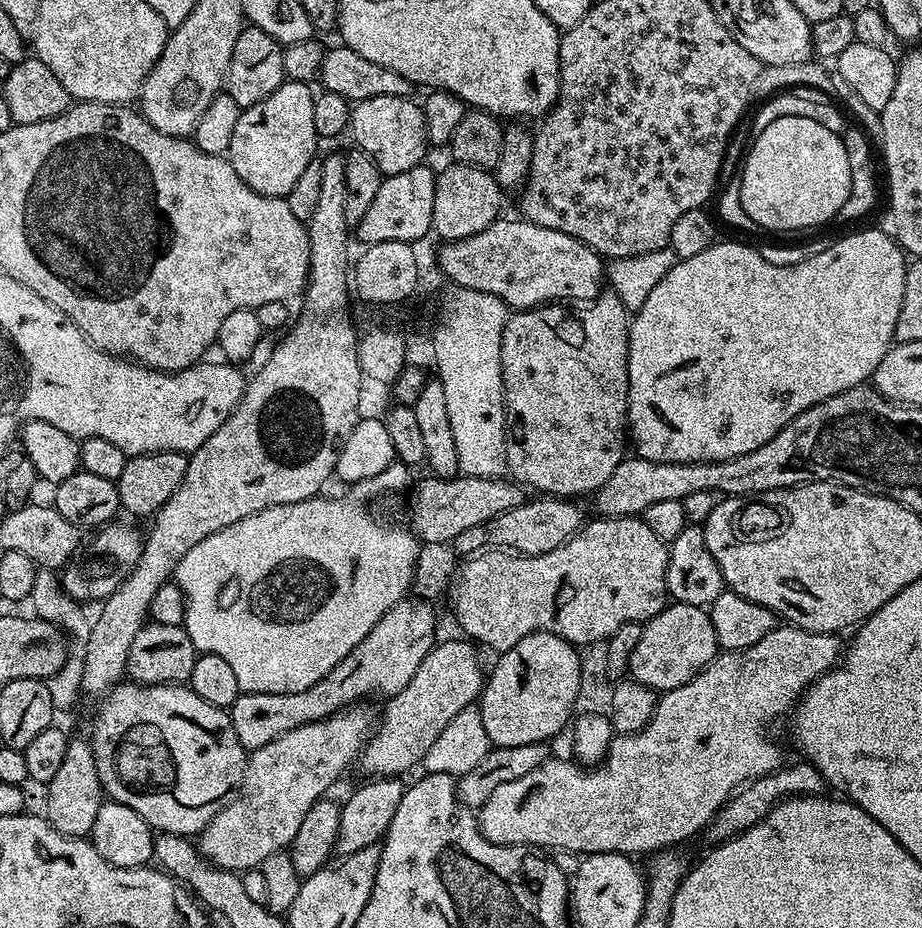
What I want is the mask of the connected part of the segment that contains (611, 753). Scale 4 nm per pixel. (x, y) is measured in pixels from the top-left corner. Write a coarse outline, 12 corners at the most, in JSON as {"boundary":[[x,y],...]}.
{"boundary":[[777,626],[657,699],[603,762],[478,809],[495,844],[655,854],[785,763],[839,635]]}

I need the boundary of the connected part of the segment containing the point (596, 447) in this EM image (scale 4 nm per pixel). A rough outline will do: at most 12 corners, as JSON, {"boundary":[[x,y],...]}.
{"boundary":[[516,310],[511,479],[594,494],[626,459],[630,312]]}

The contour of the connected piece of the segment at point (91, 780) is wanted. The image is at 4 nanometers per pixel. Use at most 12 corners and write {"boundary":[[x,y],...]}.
{"boundary":[[69,739],[46,819],[87,837],[105,803],[87,739]]}

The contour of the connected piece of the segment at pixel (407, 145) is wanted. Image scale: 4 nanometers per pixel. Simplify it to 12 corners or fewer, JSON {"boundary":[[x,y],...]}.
{"boundary":[[361,100],[350,136],[384,176],[425,163],[424,109]]}

